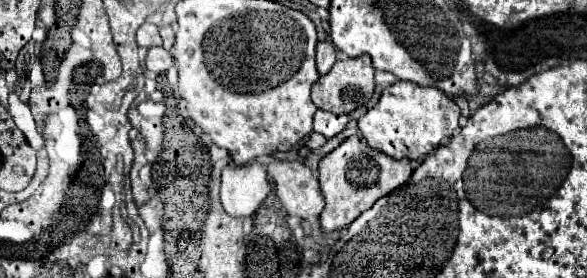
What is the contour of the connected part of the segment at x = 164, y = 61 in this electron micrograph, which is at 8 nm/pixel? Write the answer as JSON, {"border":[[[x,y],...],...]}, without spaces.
{"border":[[[150,47],[146,53],[146,67],[150,71],[162,73],[166,69],[170,69],[174,65],[174,59],[170,57],[170,53],[164,47]]]}

